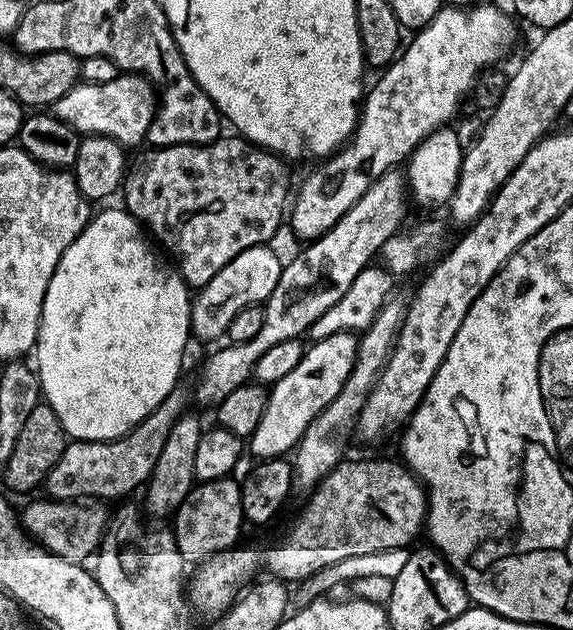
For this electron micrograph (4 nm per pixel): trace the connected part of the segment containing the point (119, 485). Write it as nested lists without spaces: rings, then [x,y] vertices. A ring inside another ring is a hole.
[[[172,390],[159,408],[152,410],[122,438],[108,442],[70,441],[55,468],[45,477],[43,486],[49,489],[48,497],[53,500],[105,500],[101,498],[121,498],[132,490],[140,491],[153,475],[155,460],[159,460],[159,452],[163,452],[171,428],[186,413],[189,398],[183,390]]]

